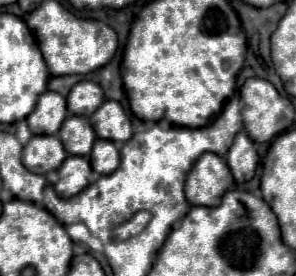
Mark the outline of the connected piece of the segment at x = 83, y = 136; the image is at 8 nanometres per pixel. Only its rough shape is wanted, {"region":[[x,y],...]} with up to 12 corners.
{"region":[[68,116],[58,134],[66,152],[88,156],[96,140],[84,116]]}

